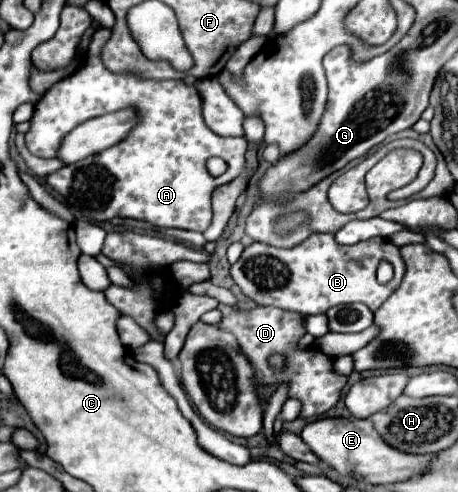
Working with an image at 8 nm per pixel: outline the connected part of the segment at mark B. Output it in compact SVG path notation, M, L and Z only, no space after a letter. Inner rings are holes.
M311 234L303 244L291 250L253 242L231 266L235 284L259 306L275 306L299 314L323 314L331 306L353 302L361 302L371 312L375 312L395 292L397 284L403 278L403 272L405 264L399 256L399 248L387 238L377 236L353 246L343 246L335 240L333 234ZM381 260L387 260L395 268L393 280L385 286L375 278L375 270Z

